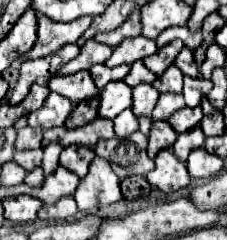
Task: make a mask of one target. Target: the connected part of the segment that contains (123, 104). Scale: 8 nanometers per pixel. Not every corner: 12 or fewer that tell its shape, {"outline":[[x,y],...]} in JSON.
{"outline":[[119,80],[101,90],[99,116],[113,120],[131,106],[131,88]]}

